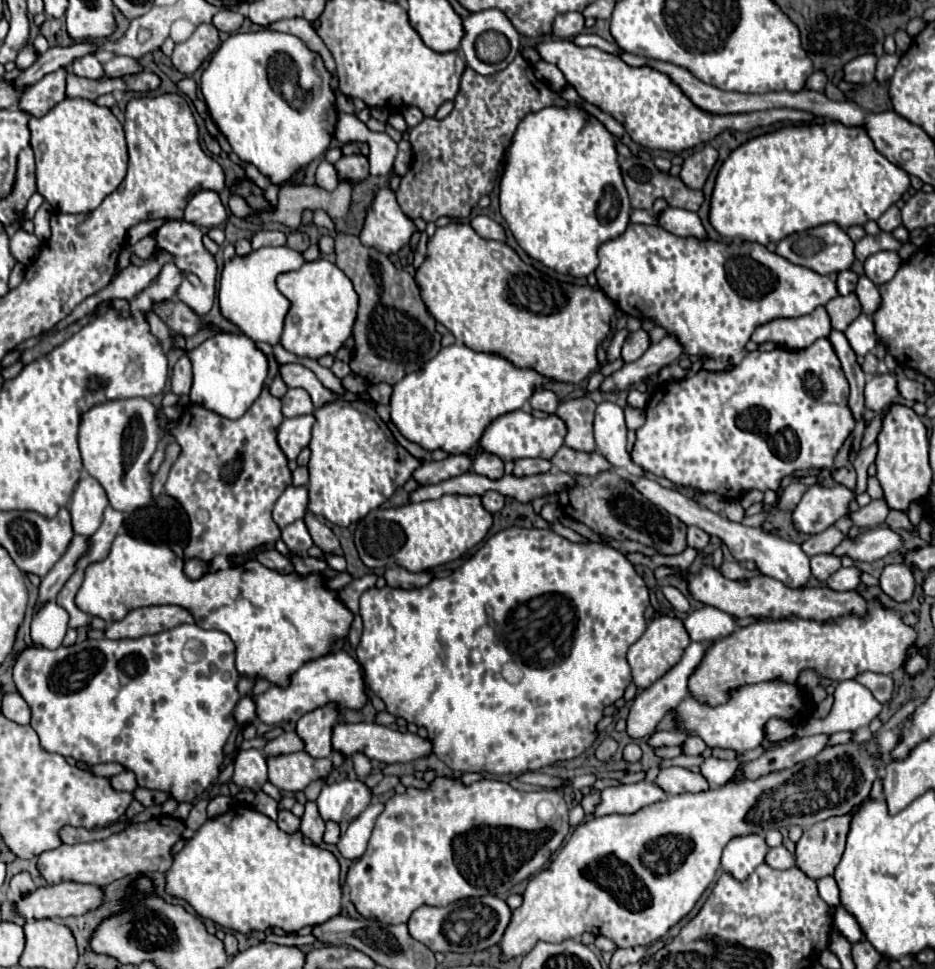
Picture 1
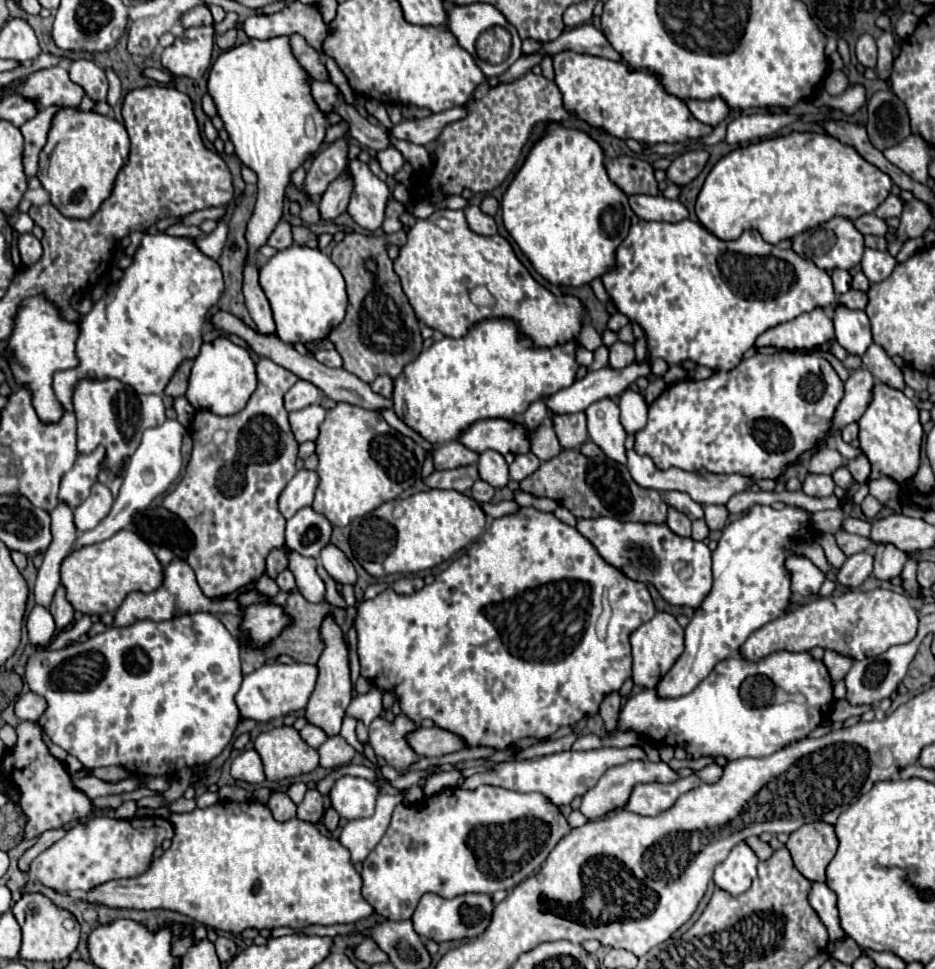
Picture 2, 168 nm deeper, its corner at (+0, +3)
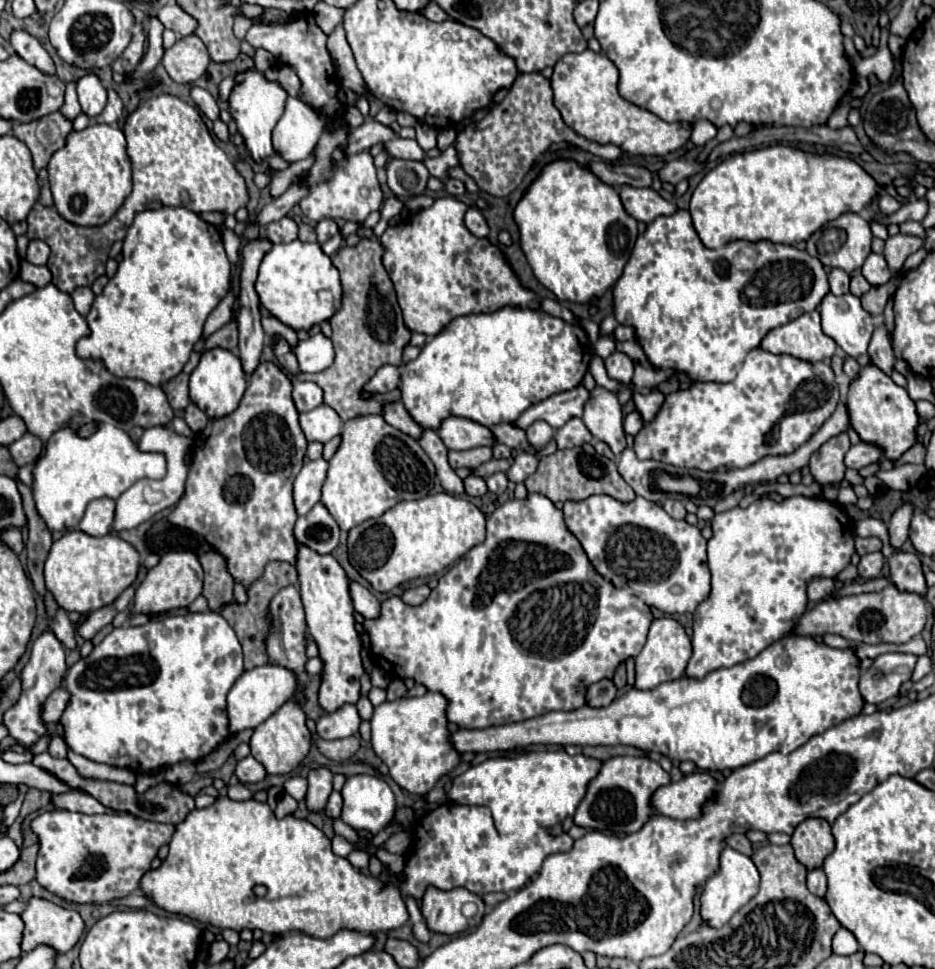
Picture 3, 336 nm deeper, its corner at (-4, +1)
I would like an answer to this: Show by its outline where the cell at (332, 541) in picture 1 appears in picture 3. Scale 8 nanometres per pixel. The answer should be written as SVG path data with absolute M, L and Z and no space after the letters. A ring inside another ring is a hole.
M352 582L350 584L350 596L354 600L354 610L366 618L366 620L372 620L372 618L378 618L380 616L380 602L374 594L370 594L364 586Z

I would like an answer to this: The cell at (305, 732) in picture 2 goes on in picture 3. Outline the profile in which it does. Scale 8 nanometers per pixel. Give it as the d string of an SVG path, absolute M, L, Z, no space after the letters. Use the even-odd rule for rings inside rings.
M344 704L336 712L324 714L316 724L316 732L324 740L338 740L338 738L346 738L346 736L356 734L360 722L362 720L360 720L356 706Z

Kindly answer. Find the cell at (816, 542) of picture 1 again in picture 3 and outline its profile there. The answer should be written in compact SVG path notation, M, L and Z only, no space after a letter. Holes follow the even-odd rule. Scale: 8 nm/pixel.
M856 538L856 552L860 556L882 550L882 542L878 538Z

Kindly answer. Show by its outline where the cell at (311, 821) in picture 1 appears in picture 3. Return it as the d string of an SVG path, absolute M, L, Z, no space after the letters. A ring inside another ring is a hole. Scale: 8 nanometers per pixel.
M316 768L308 772L308 794L306 804L310 810L318 812L326 806L326 800L332 792L332 772L328 768Z

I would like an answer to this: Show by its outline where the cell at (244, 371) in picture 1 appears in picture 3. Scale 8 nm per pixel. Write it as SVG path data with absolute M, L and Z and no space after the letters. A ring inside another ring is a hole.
M224 348L204 352L198 366L190 374L190 400L198 404L198 408L204 410L210 418L222 418L234 412L234 408L238 408L242 400L244 390L246 390L246 374L242 372L242 362L238 360L236 354Z

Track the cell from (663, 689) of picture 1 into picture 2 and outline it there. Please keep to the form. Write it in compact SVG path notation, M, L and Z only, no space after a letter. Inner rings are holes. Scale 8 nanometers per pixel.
M752 506L750 514L736 518L722 530L722 538L718 548L712 552L712 572L714 572L714 586L706 600L696 608L690 624L686 626L686 650L676 660L676 664L668 670L666 676L656 686L658 698L680 698L694 690L706 674L724 658L730 658L738 652L742 642L760 626L768 624L770 620L784 614L790 602L790 578L784 570L784 560L790 554L786 548L796 540L812 540L814 534L808 528L810 514L802 508L786 506L784 510L774 510L770 506Z

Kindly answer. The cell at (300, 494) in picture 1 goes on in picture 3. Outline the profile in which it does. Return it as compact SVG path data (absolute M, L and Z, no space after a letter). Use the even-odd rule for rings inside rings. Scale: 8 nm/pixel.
M324 458L308 460L294 480L294 504L296 512L306 514L316 502L320 502L320 490L326 480L328 462Z

